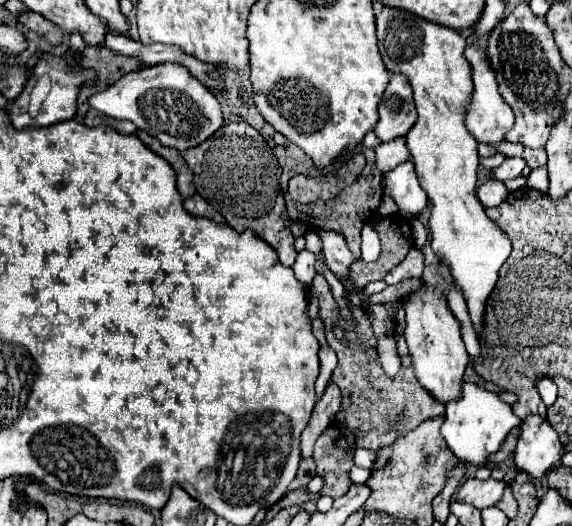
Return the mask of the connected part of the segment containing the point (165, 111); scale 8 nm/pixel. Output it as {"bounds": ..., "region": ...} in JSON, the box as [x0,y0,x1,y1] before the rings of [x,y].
{"bounds":[89,63,223,151],"region":[[[163,63],[129,71],[105,91],[91,95],[89,105],[109,117],[133,121],[137,129],[147,131],[163,145],[175,147],[179,151],[203,143],[203,139],[211,137],[223,121],[221,105],[213,93],[177,63]]]}

